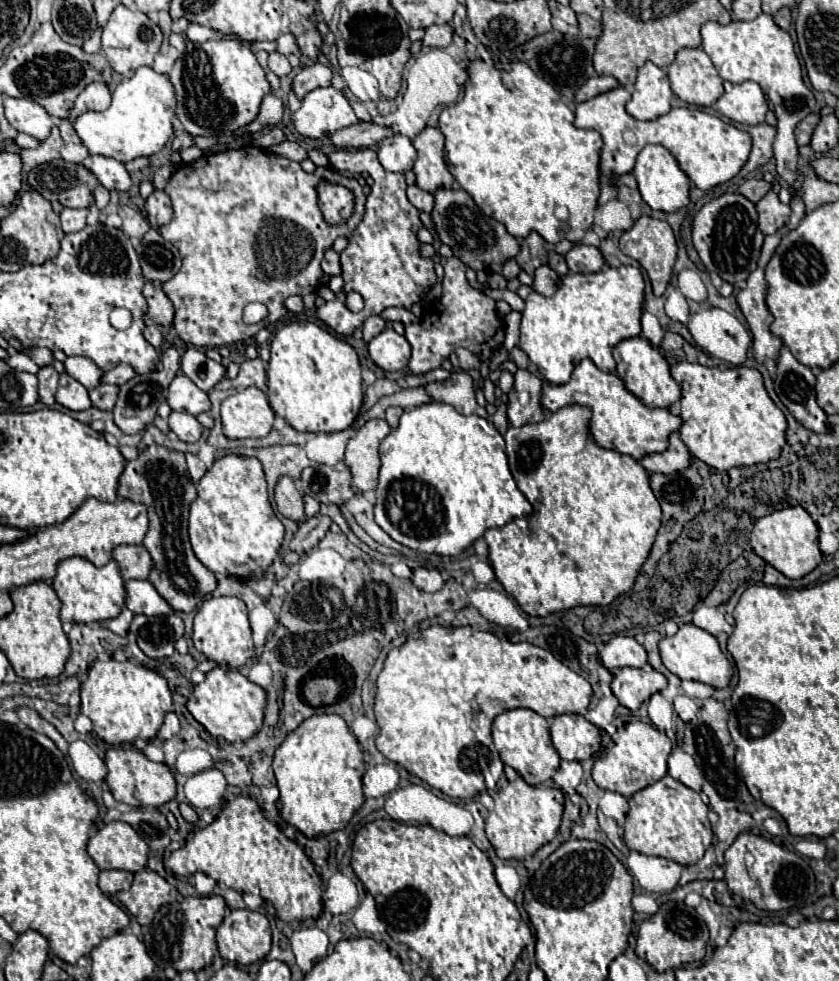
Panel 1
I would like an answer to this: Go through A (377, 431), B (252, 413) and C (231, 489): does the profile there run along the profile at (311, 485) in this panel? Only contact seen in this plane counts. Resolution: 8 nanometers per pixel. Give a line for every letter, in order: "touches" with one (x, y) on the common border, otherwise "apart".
A: touches (351, 475)
B: apart
C: apart

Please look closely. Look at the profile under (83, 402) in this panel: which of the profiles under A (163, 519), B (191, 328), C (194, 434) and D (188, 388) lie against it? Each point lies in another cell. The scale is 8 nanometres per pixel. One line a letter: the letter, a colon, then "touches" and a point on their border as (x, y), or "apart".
A: apart
B: apart
C: apart
D: apart

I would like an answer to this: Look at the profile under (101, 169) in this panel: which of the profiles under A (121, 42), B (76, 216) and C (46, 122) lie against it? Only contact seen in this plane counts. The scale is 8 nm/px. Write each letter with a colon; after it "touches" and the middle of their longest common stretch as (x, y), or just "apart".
A: apart
B: apart
C: apart

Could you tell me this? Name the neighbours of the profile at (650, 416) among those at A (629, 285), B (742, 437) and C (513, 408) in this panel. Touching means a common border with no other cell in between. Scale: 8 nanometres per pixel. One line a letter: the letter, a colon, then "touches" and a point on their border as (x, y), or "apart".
A: touches (574, 368)
B: touches (680, 422)
C: touches (539, 396)

